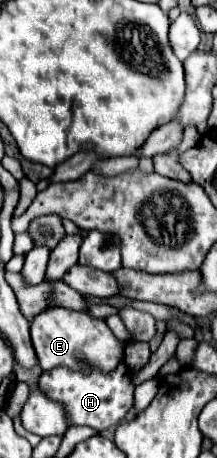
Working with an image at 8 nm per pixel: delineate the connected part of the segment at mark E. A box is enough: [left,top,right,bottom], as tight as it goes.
[31,307,123,373]

